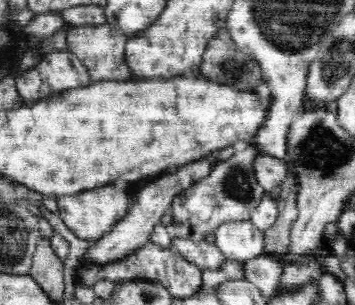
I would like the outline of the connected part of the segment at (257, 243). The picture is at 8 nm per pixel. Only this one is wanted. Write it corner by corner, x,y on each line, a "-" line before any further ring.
226,220
214,230
214,246
228,261
253,260
264,252
263,231
256,228
250,220

